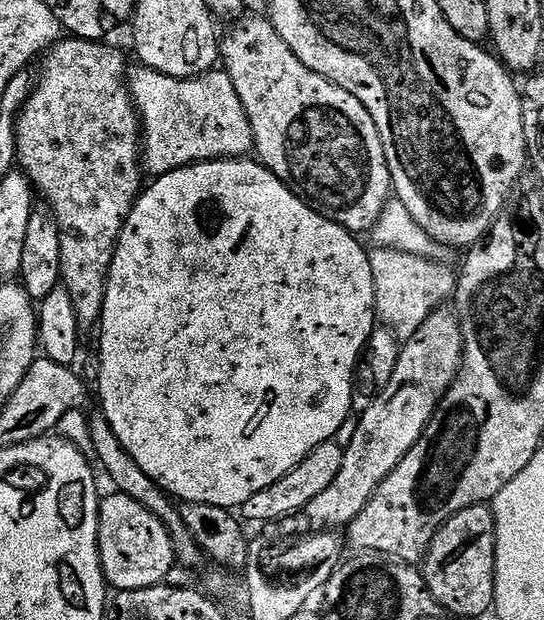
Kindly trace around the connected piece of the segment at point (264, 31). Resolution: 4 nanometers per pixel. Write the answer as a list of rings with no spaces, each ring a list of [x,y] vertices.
[[[247,16],[239,24],[228,38],[222,39],[221,62],[249,116],[255,137],[253,150],[258,161],[302,196],[307,205],[321,216],[341,224],[341,228],[350,234],[366,235],[381,220],[381,214],[393,198],[389,164],[373,116],[369,116],[365,104],[361,104],[357,96],[305,68],[266,17]]]

